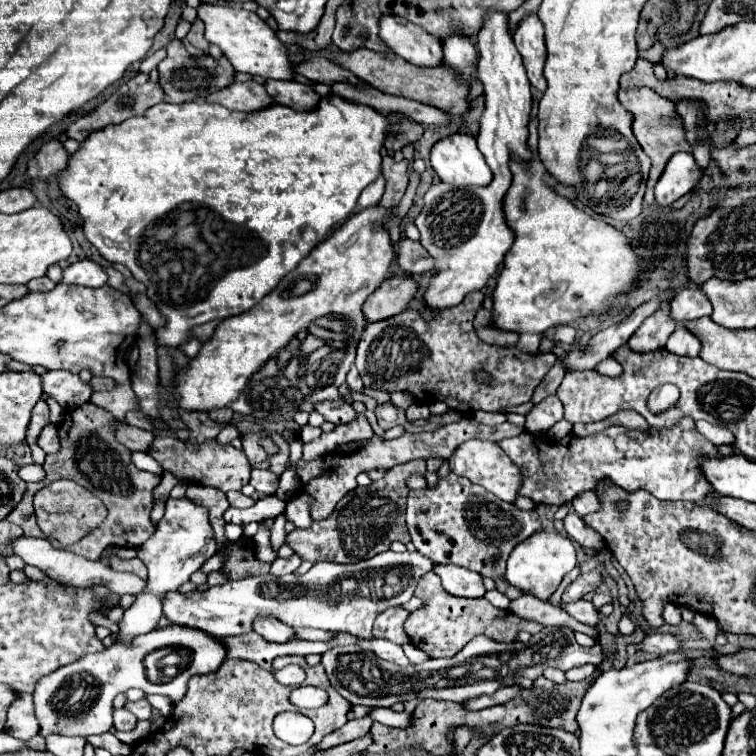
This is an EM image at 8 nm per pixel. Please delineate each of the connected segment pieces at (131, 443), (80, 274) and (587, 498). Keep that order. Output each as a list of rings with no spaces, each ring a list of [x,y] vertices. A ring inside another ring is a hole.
[[[118,423],[116,425],[116,437],[122,445],[126,445],[130,451],[148,451],[152,439],[154,439],[154,433],[148,433],[148,431],[142,431],[138,427],[132,427],[132,425],[124,425],[124,423]]]
[[[84,259],[84,261],[72,263],[70,267],[64,269],[62,283],[84,285],[84,287],[102,287],[106,283],[106,279],[108,279],[108,275],[102,265],[98,265],[92,259]]]
[[[586,491],[586,493],[580,493],[578,497],[574,497],[572,509],[574,509],[580,517],[584,517],[584,515],[588,515],[588,513],[592,513],[592,511],[598,511],[598,509],[600,509],[600,501],[598,501],[596,493]]]

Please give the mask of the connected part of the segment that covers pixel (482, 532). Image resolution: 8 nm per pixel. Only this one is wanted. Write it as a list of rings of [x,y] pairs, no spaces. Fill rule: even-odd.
[[[456,473],[438,477],[436,487],[432,489],[410,491],[406,523],[412,543],[422,555],[438,565],[454,563],[490,579],[504,579],[506,559],[512,549],[540,531],[540,517],[536,511],[522,511]]]

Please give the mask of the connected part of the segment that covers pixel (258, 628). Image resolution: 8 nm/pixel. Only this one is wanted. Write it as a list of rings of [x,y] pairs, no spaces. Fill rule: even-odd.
[[[256,619],[256,623],[252,623],[252,629],[274,643],[286,643],[294,639],[294,629],[284,627],[284,623],[280,623],[278,619]]]

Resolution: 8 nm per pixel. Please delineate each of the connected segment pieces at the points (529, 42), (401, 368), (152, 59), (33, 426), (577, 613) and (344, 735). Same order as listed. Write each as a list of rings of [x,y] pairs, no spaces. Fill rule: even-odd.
[[[528,15],[518,29],[514,31],[514,43],[522,55],[522,63],[530,83],[538,91],[546,91],[546,77],[542,73],[546,61],[546,43],[544,43],[544,25],[536,15]]]
[[[474,291],[450,309],[402,311],[390,319],[368,323],[356,353],[356,367],[364,385],[388,393],[408,391],[424,405],[446,401],[450,409],[454,409],[454,401],[474,411],[502,411],[508,405],[528,403],[536,385],[554,365],[556,355],[524,353],[516,347],[498,347],[480,341],[472,321],[482,301],[482,291]],[[476,371],[488,373],[492,381],[478,383],[474,377]]]
[[[164,49],[156,51],[156,53],[154,53],[154,55],[150,55],[148,59],[141,61],[140,71],[142,73],[150,73],[150,71],[152,71],[152,69],[154,69],[154,67],[156,67],[156,65],[158,65],[158,63],[164,59],[164,57],[166,57],[166,51],[164,51]]]
[[[40,399],[40,401],[34,405],[34,409],[32,409],[32,421],[30,421],[30,425],[28,425],[28,439],[26,439],[26,441],[28,441],[30,445],[36,443],[42,427],[48,425],[48,417],[50,417],[50,413],[48,413],[48,403],[46,403],[44,399]]]
[[[584,599],[574,601],[574,603],[562,603],[560,601],[558,607],[564,609],[564,611],[568,611],[574,619],[578,619],[584,625],[598,625],[600,623],[600,619],[598,619],[600,613],[598,613],[598,609],[590,601],[584,601]]]
[[[362,717],[362,719],[350,719],[344,727],[340,727],[338,731],[332,731],[330,735],[324,737],[324,741],[316,747],[318,751],[324,751],[324,749],[330,749],[330,747],[336,747],[340,743],[346,743],[346,741],[352,741],[352,739],[358,739],[358,737],[364,737],[370,727],[372,727],[372,717]]]

